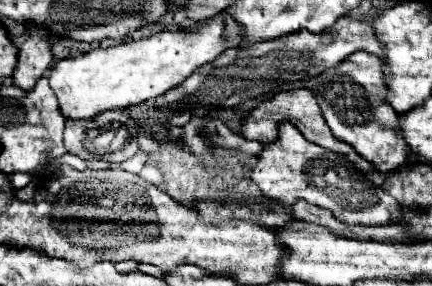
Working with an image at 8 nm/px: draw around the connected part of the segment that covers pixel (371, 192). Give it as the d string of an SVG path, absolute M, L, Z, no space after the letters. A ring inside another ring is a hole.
M290 121L280 123L278 139L268 143L258 155L252 179L262 193L274 201L292 205L296 199L304 199L306 203L330 209L336 219L350 225L390 225L398 221L398 201L394 201L394 197L376 187L344 157L306 141ZM326 175L330 175L328 181Z

